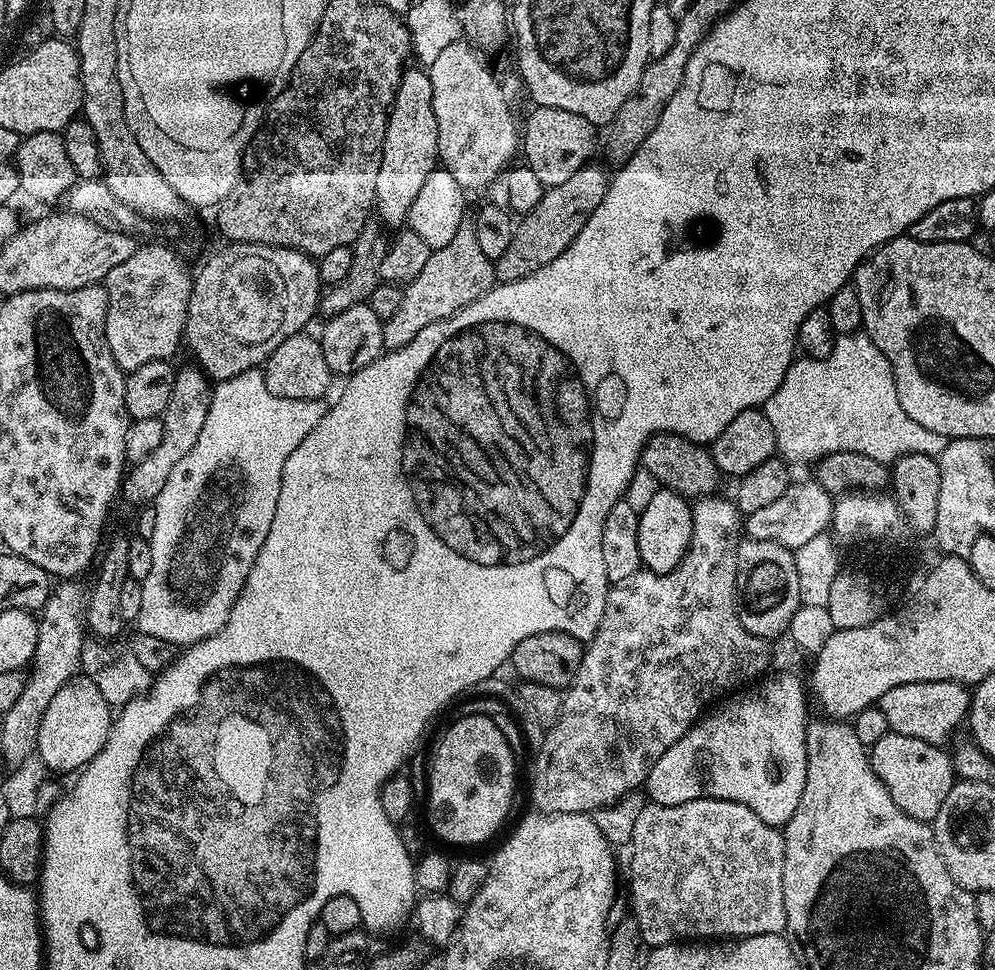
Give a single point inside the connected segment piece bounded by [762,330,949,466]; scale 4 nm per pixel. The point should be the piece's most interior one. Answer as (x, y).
(847, 402)

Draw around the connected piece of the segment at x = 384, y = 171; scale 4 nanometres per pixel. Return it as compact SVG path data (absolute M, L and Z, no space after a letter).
M405 67L396 97L392 100L382 146L382 162L378 170L374 212L380 223L392 230L399 229L407 221L410 206L414 206L414 198L418 198L426 178L430 178L430 174L438 167L440 154L430 78L423 67L412 67Z

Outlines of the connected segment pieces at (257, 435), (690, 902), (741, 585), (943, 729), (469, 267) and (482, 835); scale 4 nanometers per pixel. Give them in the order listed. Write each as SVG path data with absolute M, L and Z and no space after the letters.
M251 368L234 378L219 381L212 388L210 410L206 414L206 422L202 422L202 434L198 434L196 448L190 450L190 454L186 454L186 458L182 458L182 462L178 462L178 466L174 466L174 470L170 470L170 478L166 478L166 486L162 486L162 490L154 501L156 510L154 534L150 541L154 562L150 565L150 574L146 574L146 578L142 581L142 610L135 621L139 631L162 638L163 641L177 646L187 646L200 644L208 636L218 634L218 630L222 630L222 626L228 620L230 610L250 574L254 558L258 558L258 550L262 550L262 542L266 542L266 534L270 534L270 522L274 522L274 506L278 506L278 490L282 486L282 466L286 466L286 458L290 458L290 454L294 454L295 448L298 447L298 442L302 442L302 438L306 438L306 434L310 434L310 430L314 430L314 426L318 426L318 422L322 422L322 418L328 410L329 405L324 402L283 400L270 394L266 390L264 373L260 368Z
M695 800L682 802L682 806L662 806L651 802L645 803L642 814L638 814L638 822L634 822L634 834L630 845L632 861L628 864L628 888L632 891L631 915L640 931L640 939L649 949L663 944L677 943L678 938L684 942L692 942L697 938L743 938L761 936L762 934L781 935L786 929L786 902L782 894L782 874L786 862L784 849L784 833L779 828L772 828L750 806L742 806L729 800Z
M741 539L736 559L736 613L744 629L755 636L783 637L794 610L800 605L793 549L778 546L778 542Z
M910 682L902 686L894 686L894 690L886 690L878 701L882 714L886 714L889 729L898 734L906 734L906 738L922 738L922 742L943 745L944 739L959 724L965 723L970 707L970 692L958 682Z
M466 218L446 246L432 249L422 274L403 285L400 307L392 318L383 321L385 349L395 350L406 346L406 342L418 338L419 332L426 330L426 326L448 320L497 283L495 263L482 252L475 228L475 223Z
M461 715L460 720L456 720L440 736L440 741L436 744L436 749L432 752L432 769L428 772L428 820L432 823L432 828L448 844L484 844L500 827L504 824L504 819L508 816L508 811L512 808L512 799L516 796L516 764L518 758L510 754L510 746L506 738L502 738L502 733L498 731L498 726L485 716Z

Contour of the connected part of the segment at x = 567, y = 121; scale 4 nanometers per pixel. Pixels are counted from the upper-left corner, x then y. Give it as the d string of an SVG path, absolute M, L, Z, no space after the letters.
M533 107L522 126L522 156L544 187L562 185L593 157L595 127L576 114L554 107Z

